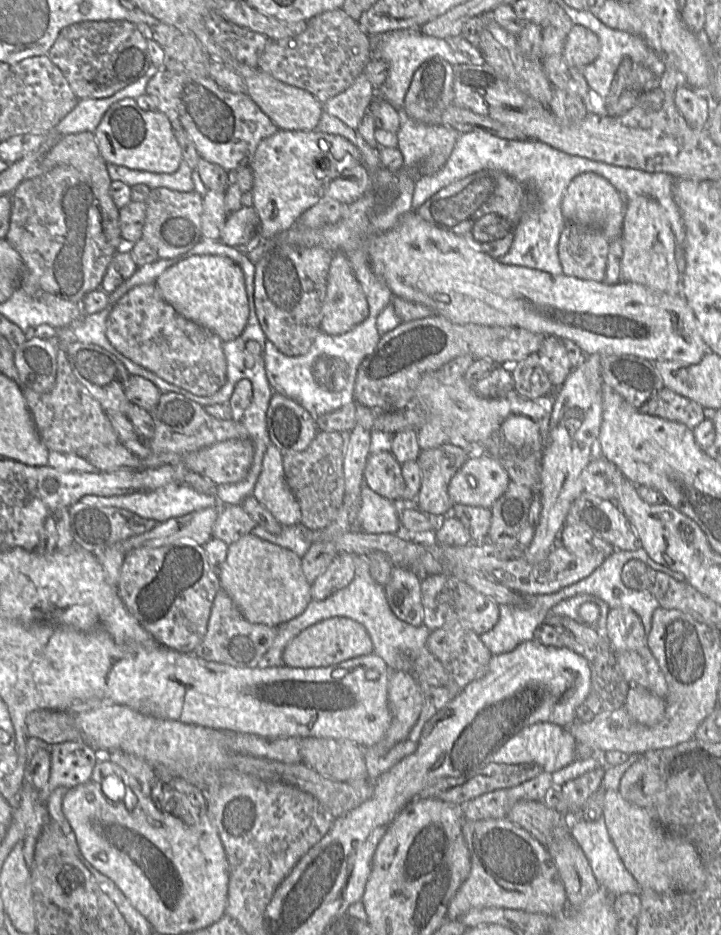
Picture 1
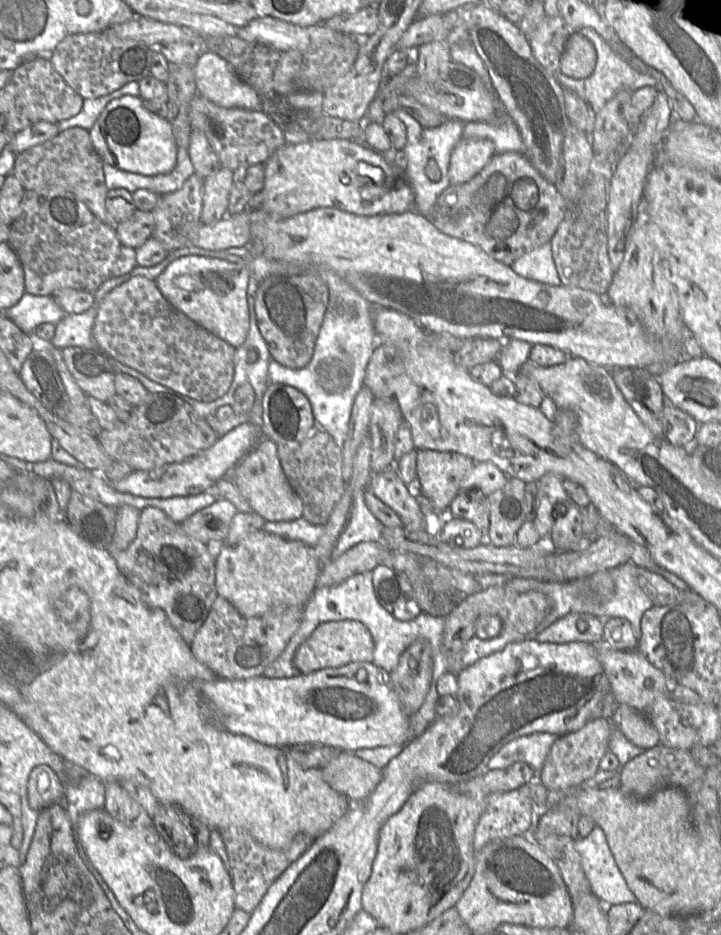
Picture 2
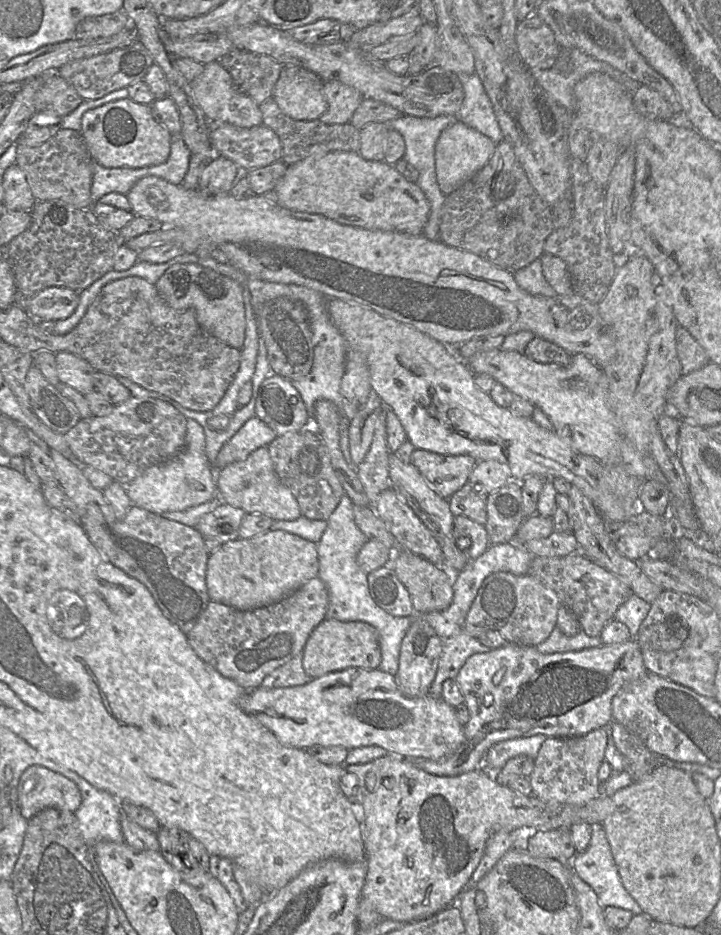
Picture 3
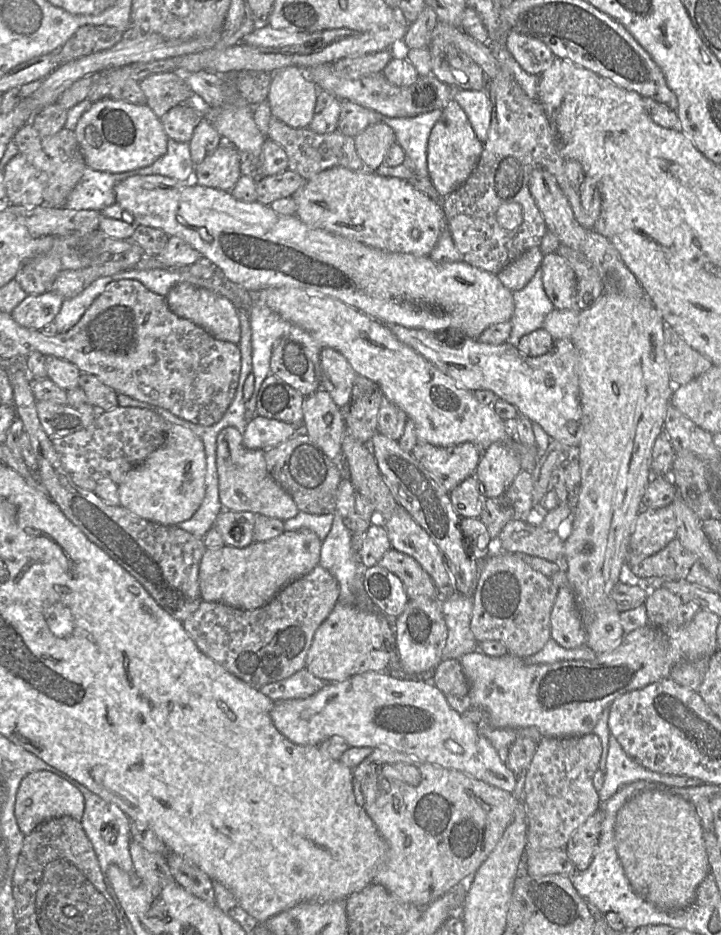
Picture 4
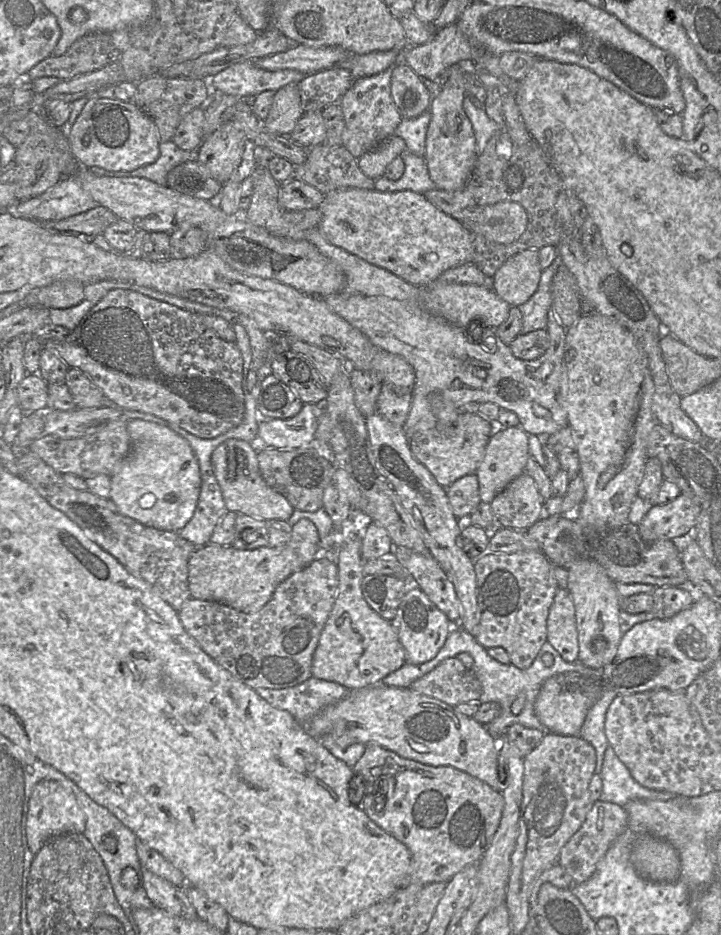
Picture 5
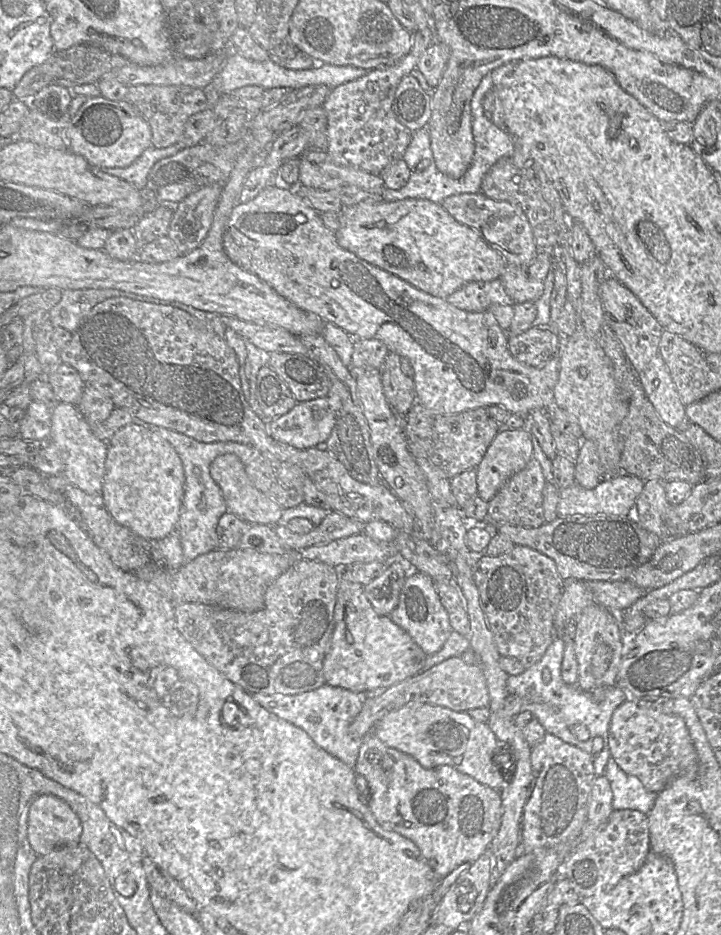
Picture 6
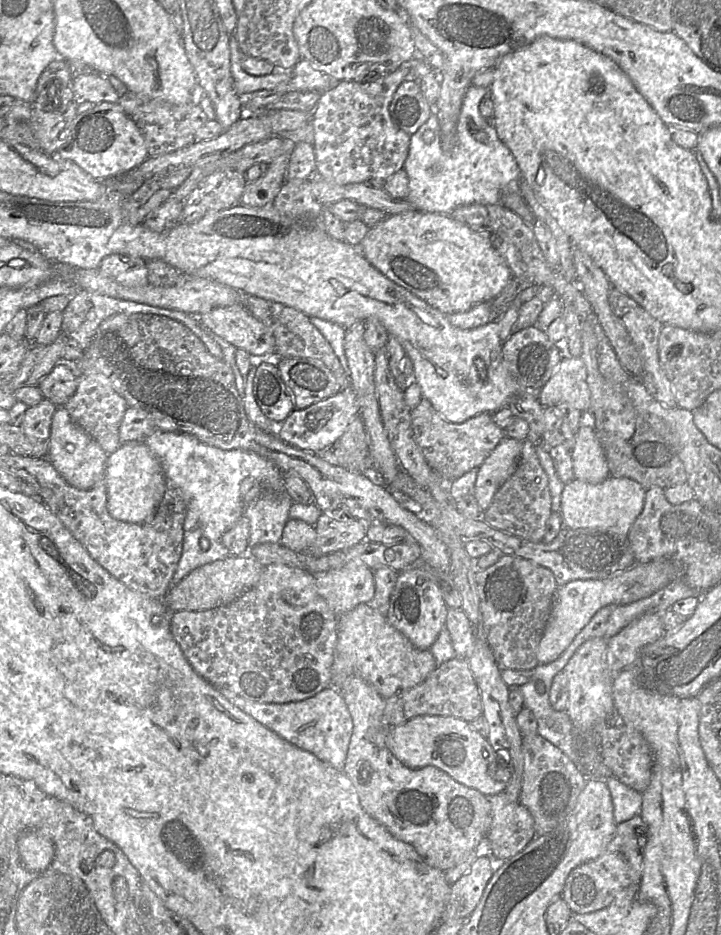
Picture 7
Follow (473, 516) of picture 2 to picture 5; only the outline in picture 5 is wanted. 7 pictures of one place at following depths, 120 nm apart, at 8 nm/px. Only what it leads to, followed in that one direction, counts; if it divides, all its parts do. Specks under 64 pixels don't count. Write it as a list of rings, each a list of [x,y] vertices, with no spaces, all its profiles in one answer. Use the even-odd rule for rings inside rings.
[[[476,473],[467,474],[446,488],[449,504],[458,519],[467,519],[481,502]]]

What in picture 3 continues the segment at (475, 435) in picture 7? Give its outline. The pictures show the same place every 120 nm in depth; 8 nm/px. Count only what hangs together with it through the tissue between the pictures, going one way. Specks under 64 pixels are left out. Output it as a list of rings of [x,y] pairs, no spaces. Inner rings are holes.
[[[416,449],[411,459],[430,487],[447,500],[468,482],[477,463],[469,455],[442,455],[421,449]]]

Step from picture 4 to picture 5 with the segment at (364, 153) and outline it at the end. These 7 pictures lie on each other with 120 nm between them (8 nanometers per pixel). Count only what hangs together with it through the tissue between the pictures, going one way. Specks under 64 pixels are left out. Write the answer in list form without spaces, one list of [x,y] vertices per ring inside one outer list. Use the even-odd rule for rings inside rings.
[[[392,135],[358,158],[358,166],[366,176],[375,180],[383,176],[386,166],[405,151],[405,141],[399,136]]]

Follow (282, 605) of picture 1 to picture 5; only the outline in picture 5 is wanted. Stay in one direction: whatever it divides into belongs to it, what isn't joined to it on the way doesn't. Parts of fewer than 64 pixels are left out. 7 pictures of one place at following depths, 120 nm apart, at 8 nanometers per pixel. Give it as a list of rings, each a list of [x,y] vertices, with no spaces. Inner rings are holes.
[[[300,519],[290,540],[280,546],[239,550],[232,546],[208,543],[195,549],[188,561],[188,586],[191,598],[216,601],[235,610],[252,613],[264,607],[276,587],[293,573],[311,563],[321,553],[321,539],[316,526]]]

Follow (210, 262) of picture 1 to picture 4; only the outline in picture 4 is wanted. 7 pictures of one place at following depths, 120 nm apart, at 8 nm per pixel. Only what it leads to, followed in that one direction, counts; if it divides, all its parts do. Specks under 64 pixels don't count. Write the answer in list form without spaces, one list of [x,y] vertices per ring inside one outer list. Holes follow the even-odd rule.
[[[182,282],[172,287],[165,299],[169,308],[179,317],[192,321],[218,340],[238,345],[240,341],[238,312],[226,297],[209,289]]]

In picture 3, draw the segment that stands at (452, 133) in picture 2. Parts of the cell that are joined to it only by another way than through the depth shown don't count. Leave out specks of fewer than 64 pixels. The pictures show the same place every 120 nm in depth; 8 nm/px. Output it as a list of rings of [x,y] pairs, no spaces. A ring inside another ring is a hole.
[[[402,115],[389,122],[390,128],[398,131],[405,142],[404,159],[413,166],[419,173],[416,184],[423,191],[430,204],[430,214],[423,229],[423,235],[429,240],[439,240],[440,214],[445,202],[445,195],[441,192],[437,183],[435,168],[435,145],[440,134],[457,121],[453,115],[440,115],[433,118],[419,118]]]

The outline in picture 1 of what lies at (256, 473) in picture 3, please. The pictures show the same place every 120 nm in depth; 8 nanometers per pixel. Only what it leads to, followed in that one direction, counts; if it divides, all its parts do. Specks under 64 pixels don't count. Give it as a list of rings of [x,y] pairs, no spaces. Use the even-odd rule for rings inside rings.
[[[271,444],[262,461],[262,468],[252,496],[282,525],[301,524],[301,508],[285,479],[283,454]]]

